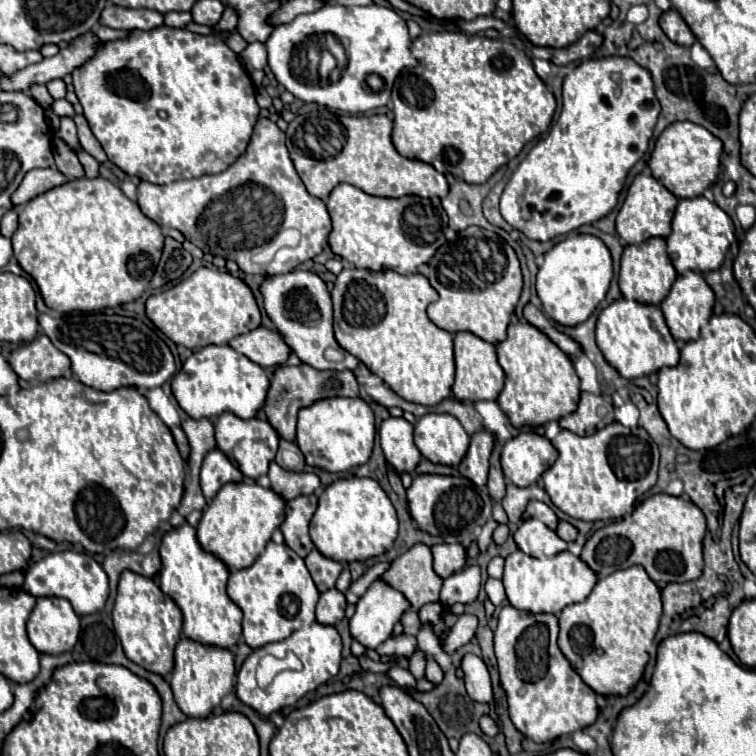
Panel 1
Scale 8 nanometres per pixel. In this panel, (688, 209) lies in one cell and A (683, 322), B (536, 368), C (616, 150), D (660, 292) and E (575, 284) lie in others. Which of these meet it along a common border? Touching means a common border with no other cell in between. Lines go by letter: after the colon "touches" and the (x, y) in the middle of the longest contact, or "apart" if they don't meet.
A: touches (692, 270)
B: apart
C: apart
D: touches (669, 258)
E: apart

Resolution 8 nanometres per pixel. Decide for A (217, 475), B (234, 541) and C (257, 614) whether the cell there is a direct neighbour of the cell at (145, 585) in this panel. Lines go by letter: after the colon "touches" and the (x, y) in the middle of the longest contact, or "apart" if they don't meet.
A: apart
B: apart
C: apart

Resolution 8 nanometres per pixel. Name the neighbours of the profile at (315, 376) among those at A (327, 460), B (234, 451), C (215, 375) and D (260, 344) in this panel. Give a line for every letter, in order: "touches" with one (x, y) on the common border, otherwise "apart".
A: touches (316, 402)
B: touches (273, 428)
C: touches (267, 390)
D: touches (278, 365)

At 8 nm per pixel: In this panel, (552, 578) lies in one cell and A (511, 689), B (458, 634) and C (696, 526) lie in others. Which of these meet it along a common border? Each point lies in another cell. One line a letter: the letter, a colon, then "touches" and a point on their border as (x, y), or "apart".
A: touches (530, 612)
B: apart
C: touches (588, 566)

